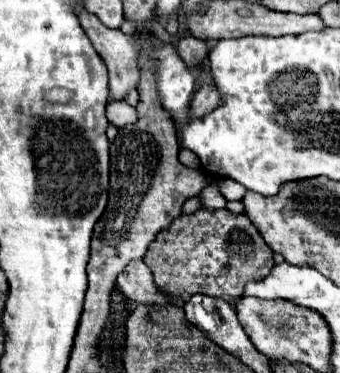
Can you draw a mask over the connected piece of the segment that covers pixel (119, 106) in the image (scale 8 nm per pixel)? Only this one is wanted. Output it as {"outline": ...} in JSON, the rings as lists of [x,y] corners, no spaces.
{"outline":[[[110,101],[106,105],[106,117],[112,125],[124,127],[128,123],[136,123],[136,109],[126,101]]]}

